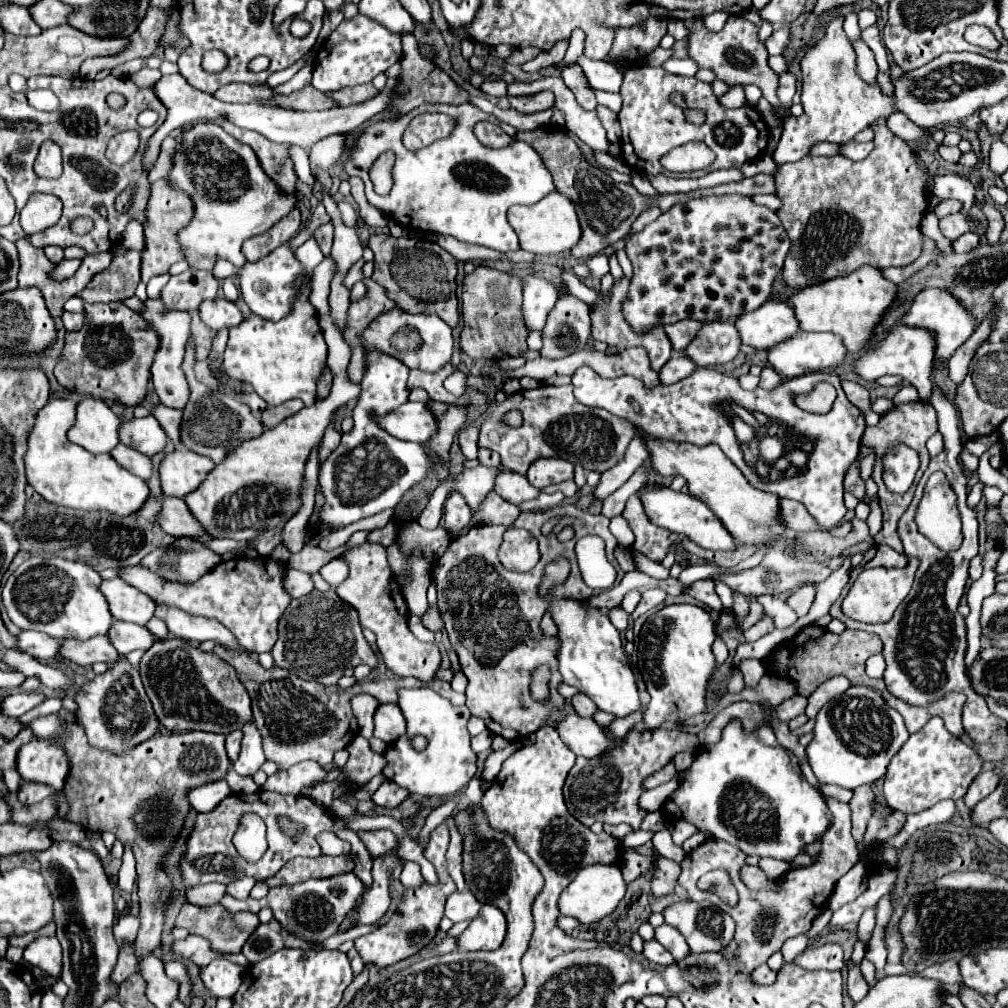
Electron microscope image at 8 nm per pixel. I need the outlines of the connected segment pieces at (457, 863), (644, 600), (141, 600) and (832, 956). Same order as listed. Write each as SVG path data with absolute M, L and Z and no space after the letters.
M447 817L447 825L449 825L449 835L451 835L449 851L447 851L447 869L449 869L449 875L451 875L451 879L455 881L457 889L463 891L463 889L465 889L465 879L463 879L463 873L461 873L463 835L461 835L459 829L455 827L455 819L453 819L453 817Z
M650 589L642 593L637 609L631 614L631 618L636 620L641 615L650 610L654 610L667 597L667 593L662 589Z
M123 579L103 581L101 591L109 601L111 615L119 621L145 625L155 615L155 601Z
M821 945L799 953L795 965L815 971L815 969L843 969L843 949L839 945Z

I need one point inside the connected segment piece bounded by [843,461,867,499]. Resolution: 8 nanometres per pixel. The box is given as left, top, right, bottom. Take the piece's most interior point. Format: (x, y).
(853, 483)

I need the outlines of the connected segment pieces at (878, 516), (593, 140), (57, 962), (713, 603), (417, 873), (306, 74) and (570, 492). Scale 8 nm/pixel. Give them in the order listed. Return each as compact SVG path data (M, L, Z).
M873 497L869 502L869 506L871 507L871 510L866 522L871 535L875 536L883 525L883 511L881 511L881 507L879 507L879 497Z
M545 77L539 81L513 81L509 83L509 95L535 95L539 91L555 93L557 109L565 115L565 127L577 135L593 151L609 151L609 139L597 117L596 111L585 111L573 97L571 89L559 77Z
M39 937L35 939L23 955L25 961L39 967L47 977L57 977L61 973L61 945L57 937Z
M697 581L697 583L693 583L693 585L689 587L687 593L689 593L691 597L699 599L701 603L709 605L711 609L723 611L723 603L721 603L719 595L715 593L715 583L711 583L711 581Z
M407 861L403 865L403 871L401 871L401 883L409 889L409 887L419 887L423 885L423 875L421 875L421 867L419 863L413 863L413 861Z
M305 65L291 81L287 81L287 83L283 83L283 85L274 87L273 91L275 91L276 94L281 95L295 93L295 91L299 91L299 89L303 89L305 85L311 83L311 75L313 75L313 65Z
M565 481L565 483L559 483L559 485L551 485L551 487L545 487L543 491L545 493L555 493L555 491L563 491L565 497L573 497L577 493L577 485L575 481Z

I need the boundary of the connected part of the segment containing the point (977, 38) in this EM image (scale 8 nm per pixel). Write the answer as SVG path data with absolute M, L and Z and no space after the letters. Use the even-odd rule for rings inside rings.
M971 25L965 31L965 39L969 43L979 45L979 47L989 49L989 51L997 51L999 49L999 41L995 39L995 35L991 35L991 31L987 27L981 27L981 25Z

